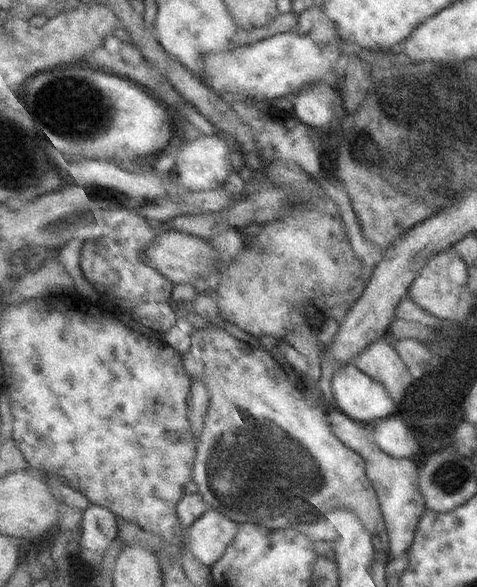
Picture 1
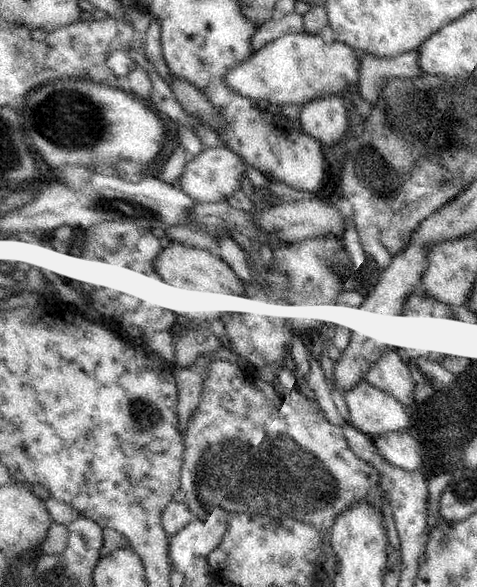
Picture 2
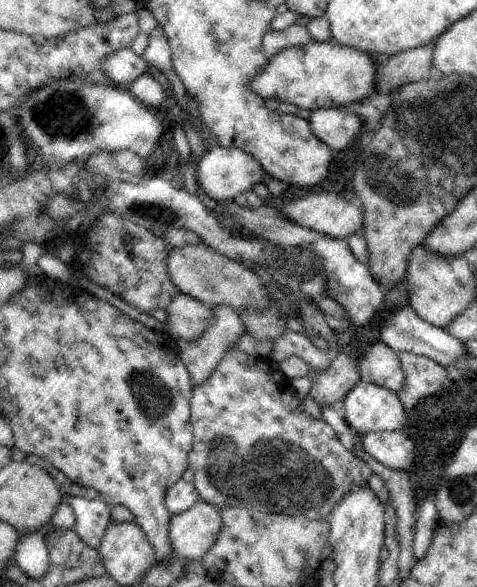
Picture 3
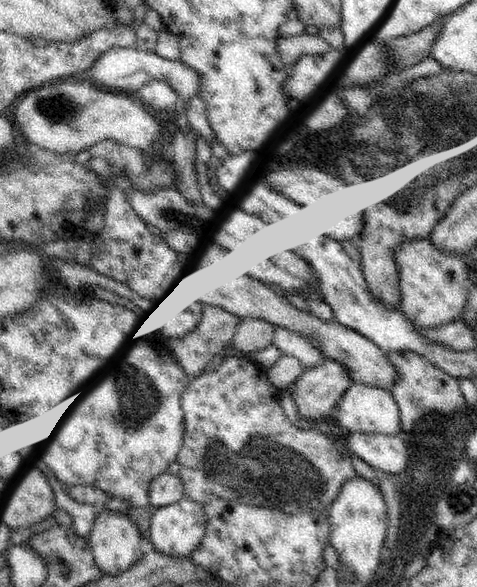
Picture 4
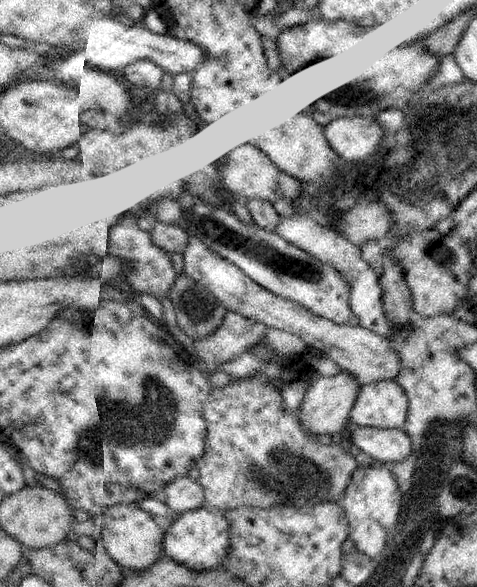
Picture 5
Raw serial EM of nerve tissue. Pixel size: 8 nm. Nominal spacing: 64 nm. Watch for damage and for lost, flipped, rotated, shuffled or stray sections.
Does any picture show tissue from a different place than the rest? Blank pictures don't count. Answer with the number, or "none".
none

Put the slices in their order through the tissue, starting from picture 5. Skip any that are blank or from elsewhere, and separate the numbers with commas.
5, 4, 3, 2, 1

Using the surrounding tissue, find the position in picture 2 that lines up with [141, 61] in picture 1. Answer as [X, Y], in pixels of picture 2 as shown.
[144, 75]

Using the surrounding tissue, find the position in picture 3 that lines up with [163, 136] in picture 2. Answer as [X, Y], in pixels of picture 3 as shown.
[168, 135]

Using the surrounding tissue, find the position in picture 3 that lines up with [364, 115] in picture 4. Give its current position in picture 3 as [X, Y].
[382, 131]

